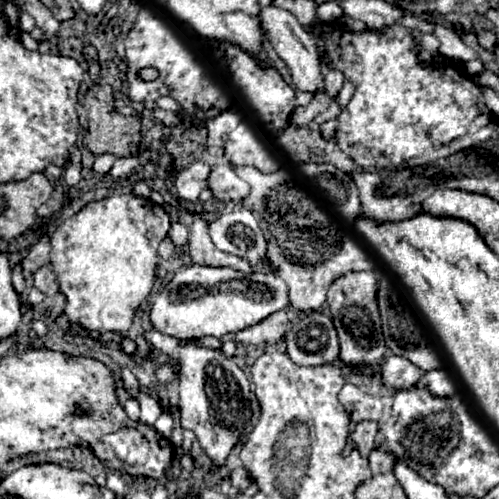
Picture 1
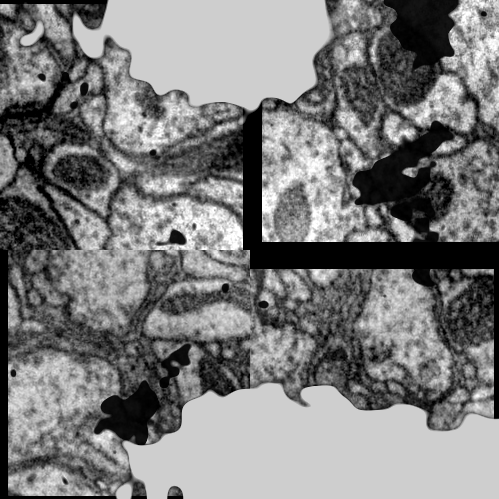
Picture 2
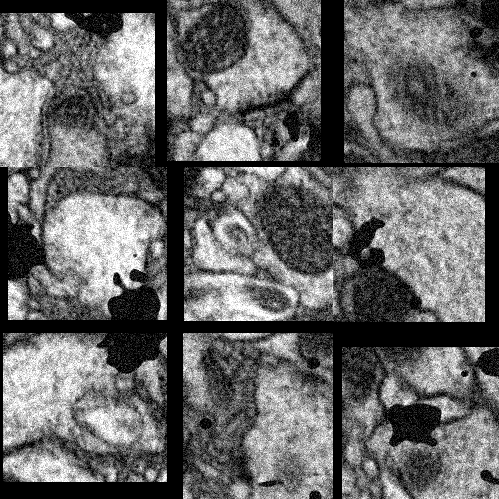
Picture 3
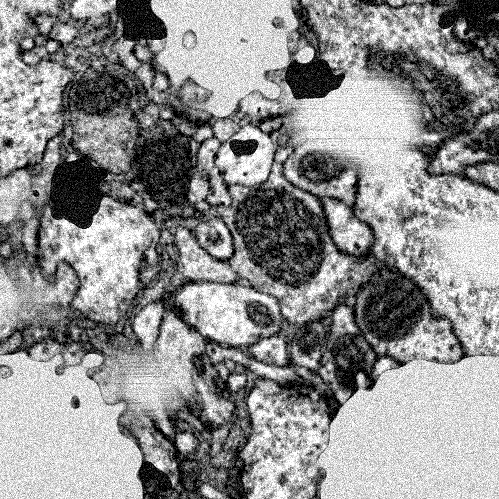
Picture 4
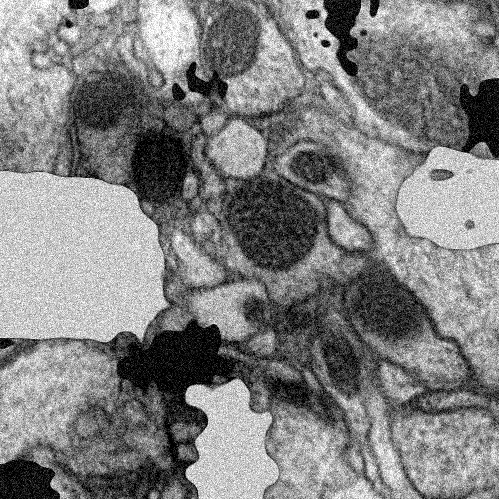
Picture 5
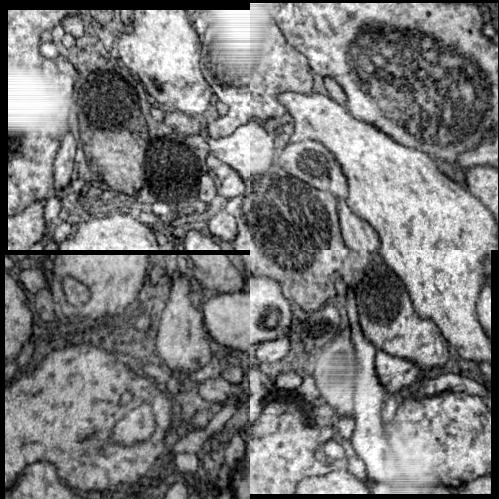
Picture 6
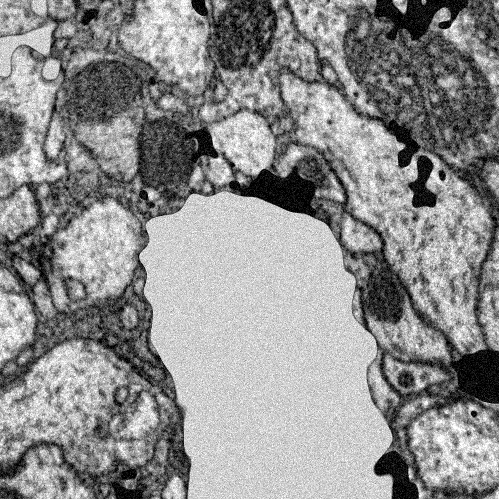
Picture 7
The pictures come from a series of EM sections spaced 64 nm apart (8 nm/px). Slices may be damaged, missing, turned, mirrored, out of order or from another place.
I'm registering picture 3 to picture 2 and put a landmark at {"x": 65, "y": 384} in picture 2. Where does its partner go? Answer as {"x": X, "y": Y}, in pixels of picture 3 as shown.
{"x": 64, "y": 369}

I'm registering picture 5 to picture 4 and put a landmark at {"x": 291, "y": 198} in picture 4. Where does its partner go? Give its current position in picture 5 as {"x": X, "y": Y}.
{"x": 289, "y": 194}

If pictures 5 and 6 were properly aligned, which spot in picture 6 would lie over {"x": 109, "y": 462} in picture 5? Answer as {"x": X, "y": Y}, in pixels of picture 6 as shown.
{"x": 109, "y": 478}

